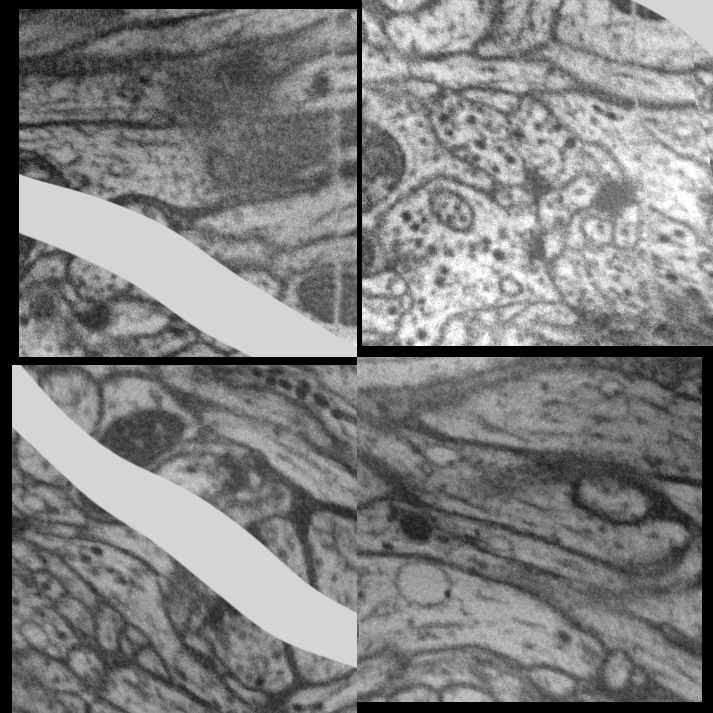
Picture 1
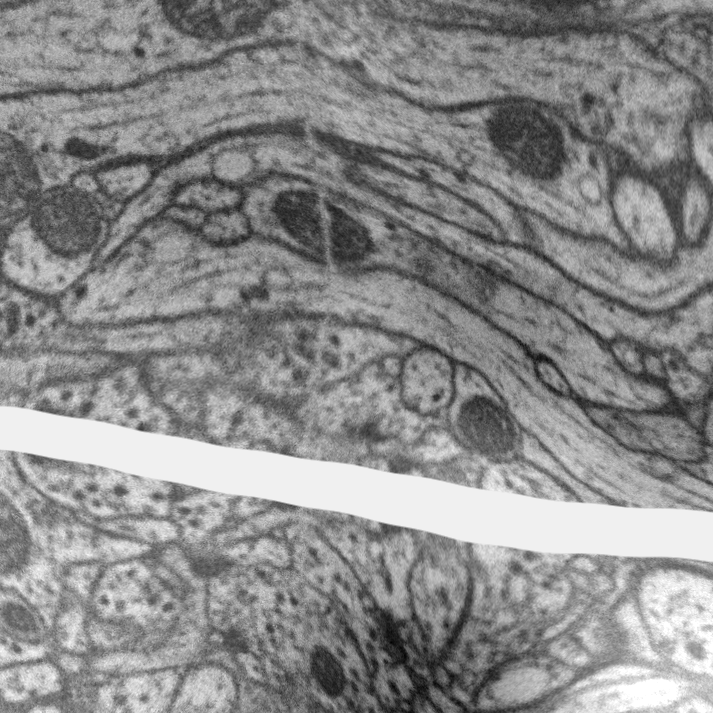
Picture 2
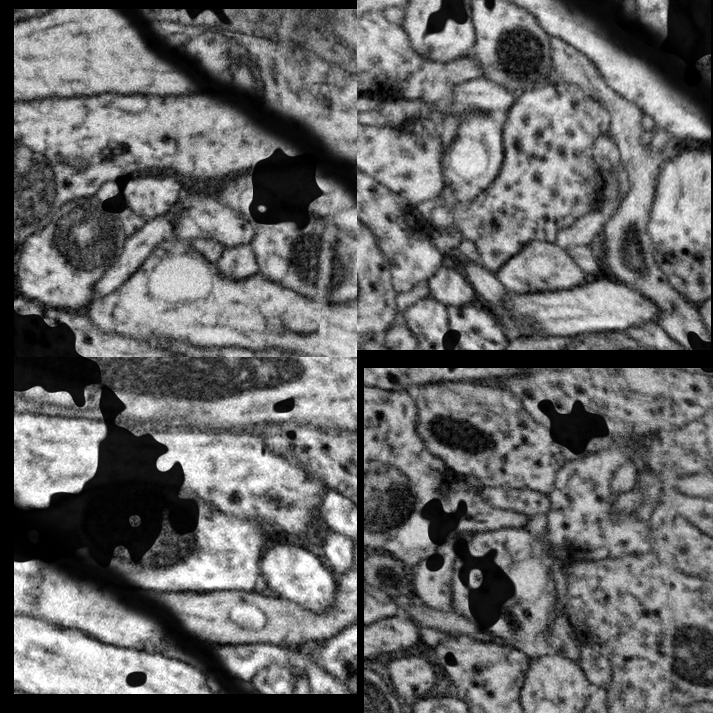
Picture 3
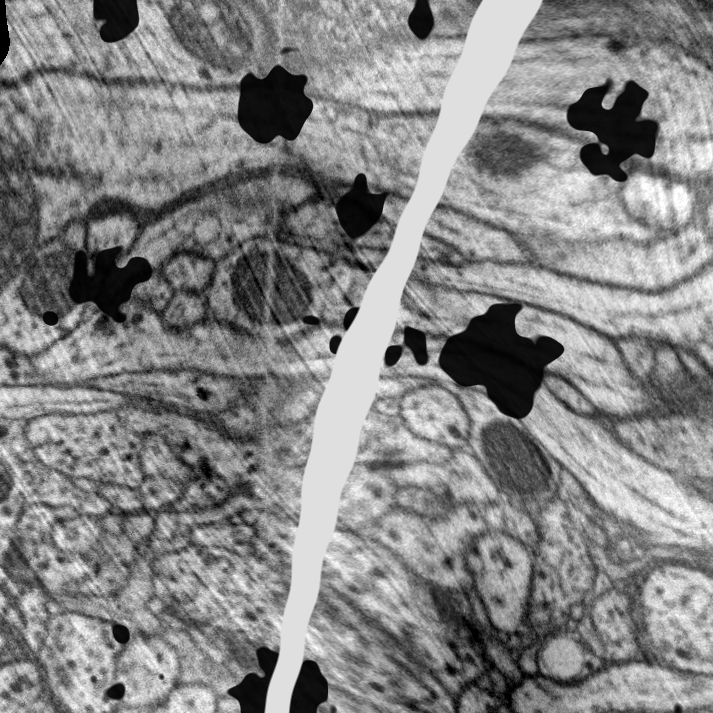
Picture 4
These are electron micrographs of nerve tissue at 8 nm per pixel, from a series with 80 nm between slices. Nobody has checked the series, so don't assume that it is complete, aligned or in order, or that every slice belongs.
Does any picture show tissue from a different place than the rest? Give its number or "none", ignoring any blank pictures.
none

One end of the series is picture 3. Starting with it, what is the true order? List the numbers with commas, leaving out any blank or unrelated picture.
3, 2, 4, 1

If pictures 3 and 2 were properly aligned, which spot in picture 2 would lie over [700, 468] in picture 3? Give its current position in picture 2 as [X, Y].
[337, 436]

